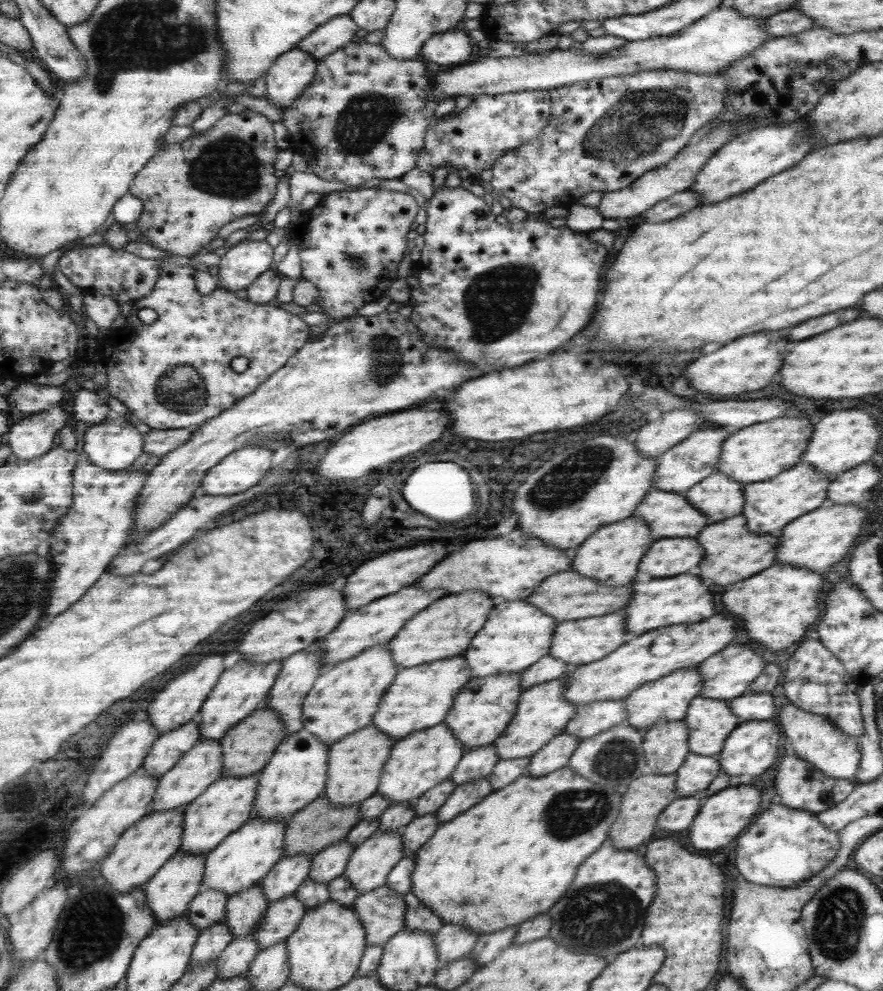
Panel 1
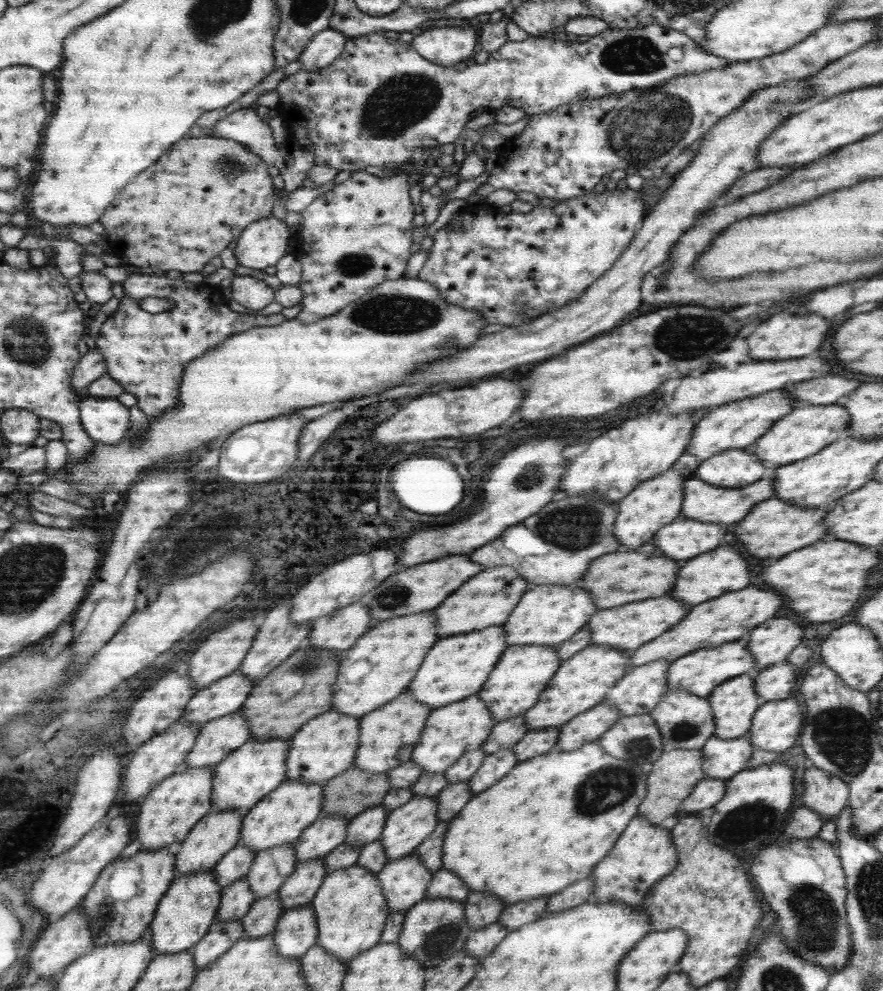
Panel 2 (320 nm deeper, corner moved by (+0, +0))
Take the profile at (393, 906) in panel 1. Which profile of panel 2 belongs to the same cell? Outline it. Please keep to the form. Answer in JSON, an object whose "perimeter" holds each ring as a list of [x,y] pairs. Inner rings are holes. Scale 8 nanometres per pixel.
{"perimeter":[[[413,852],[403,858],[389,860],[373,875],[379,882],[379,890],[386,900],[389,913],[404,913],[424,899],[432,876]]]}

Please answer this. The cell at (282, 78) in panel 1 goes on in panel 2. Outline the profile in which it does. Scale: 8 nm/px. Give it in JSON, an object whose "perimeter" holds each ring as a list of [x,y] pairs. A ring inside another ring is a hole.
{"perimeter":[[[325,28],[317,32],[298,54],[303,71],[311,72],[325,68],[341,54],[345,46],[345,36],[333,28]]]}

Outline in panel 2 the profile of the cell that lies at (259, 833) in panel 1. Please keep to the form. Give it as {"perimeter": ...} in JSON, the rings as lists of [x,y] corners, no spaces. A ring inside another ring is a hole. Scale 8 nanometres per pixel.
{"perimeter":[[[283,779],[271,792],[262,796],[248,811],[242,813],[239,843],[251,849],[253,854],[266,848],[273,848],[280,844],[293,843],[299,838],[301,831],[307,828],[320,814],[323,784],[298,783]]]}

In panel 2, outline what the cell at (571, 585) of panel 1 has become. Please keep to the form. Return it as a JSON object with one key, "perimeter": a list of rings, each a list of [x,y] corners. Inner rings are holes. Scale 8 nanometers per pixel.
{"perimeter":[[[641,544],[637,552],[610,552],[593,559],[578,585],[583,587],[595,605],[595,608],[611,608],[627,602],[637,602],[645,598],[657,598],[661,594],[671,592],[675,576],[677,576],[677,562],[671,558],[659,556],[659,548],[653,544]]]}

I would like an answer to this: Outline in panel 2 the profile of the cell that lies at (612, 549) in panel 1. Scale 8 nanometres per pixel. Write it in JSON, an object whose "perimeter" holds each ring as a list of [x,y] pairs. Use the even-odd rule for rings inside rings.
{"perimeter":[[[673,469],[664,470],[649,480],[641,481],[615,504],[616,515],[611,532],[613,532],[613,536],[617,536],[621,546],[637,548],[639,540],[647,542],[657,532],[657,528],[662,528],[681,516],[680,506],[684,479]]]}

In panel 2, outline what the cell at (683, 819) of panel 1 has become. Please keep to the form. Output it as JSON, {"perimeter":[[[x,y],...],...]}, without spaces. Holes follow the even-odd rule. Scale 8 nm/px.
{"perimeter":[[[702,777],[695,783],[691,792],[682,800],[681,810],[695,814],[703,808],[709,808],[721,800],[725,792],[722,780]]]}

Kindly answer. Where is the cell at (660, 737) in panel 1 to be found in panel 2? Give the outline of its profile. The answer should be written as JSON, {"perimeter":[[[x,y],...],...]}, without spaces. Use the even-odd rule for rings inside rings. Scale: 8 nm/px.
{"perimeter":[[[685,689],[665,691],[661,700],[648,713],[655,721],[664,749],[701,749],[703,743],[714,734],[713,715],[708,699],[695,696]]]}

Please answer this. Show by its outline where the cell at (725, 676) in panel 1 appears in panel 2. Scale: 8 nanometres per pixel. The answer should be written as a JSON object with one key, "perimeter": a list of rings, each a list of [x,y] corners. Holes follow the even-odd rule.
{"perimeter":[[[774,616],[748,632],[746,647],[753,655],[755,672],[772,664],[784,662],[787,655],[802,642],[803,624],[785,616]]]}

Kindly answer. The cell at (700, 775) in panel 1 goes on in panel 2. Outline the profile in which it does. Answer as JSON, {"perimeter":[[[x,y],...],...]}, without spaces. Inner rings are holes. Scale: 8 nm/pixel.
{"perimeter":[[[711,735],[700,749],[703,777],[726,781],[743,770],[743,766],[751,758],[752,750],[752,744],[746,737],[723,740]]]}

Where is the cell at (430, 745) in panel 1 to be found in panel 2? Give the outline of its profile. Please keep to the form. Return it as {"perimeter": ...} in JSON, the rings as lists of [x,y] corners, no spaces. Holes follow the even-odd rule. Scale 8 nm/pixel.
{"perimeter":[[[469,695],[463,700],[431,709],[410,754],[410,760],[420,766],[422,773],[442,773],[464,752],[480,747],[494,723],[488,708],[477,695]]]}

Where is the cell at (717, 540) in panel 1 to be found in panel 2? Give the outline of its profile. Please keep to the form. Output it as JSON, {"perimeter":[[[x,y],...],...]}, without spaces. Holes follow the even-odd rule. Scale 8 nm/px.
{"perimeter":[[[775,496],[754,503],[751,510],[745,515],[743,520],[737,523],[734,528],[737,542],[745,546],[745,552],[749,556],[757,558],[779,558],[791,550],[799,550],[803,546],[809,546],[817,542],[819,538],[825,536],[825,526],[823,526],[824,516],[827,509],[823,507],[803,508],[790,503],[789,501],[779,500]]]}

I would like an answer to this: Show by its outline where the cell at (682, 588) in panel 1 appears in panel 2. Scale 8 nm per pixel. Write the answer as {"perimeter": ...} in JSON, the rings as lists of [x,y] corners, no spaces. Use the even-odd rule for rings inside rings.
{"perimeter":[[[719,544],[711,552],[705,552],[701,556],[693,556],[691,560],[687,560],[679,568],[673,596],[677,596],[677,600],[681,600],[685,606],[693,606],[693,604],[699,604],[709,598],[725,594],[725,592],[741,590],[747,584],[749,584],[749,574],[747,574],[745,558],[733,546]]]}

